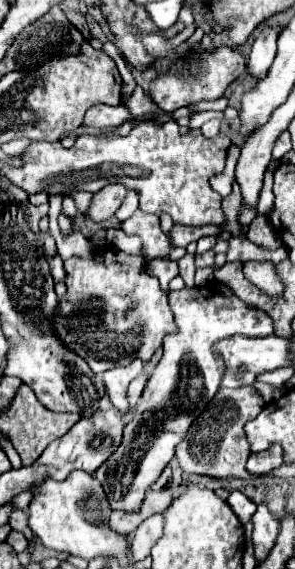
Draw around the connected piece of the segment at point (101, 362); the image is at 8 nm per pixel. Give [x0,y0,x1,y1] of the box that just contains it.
[53,209,175,375]

